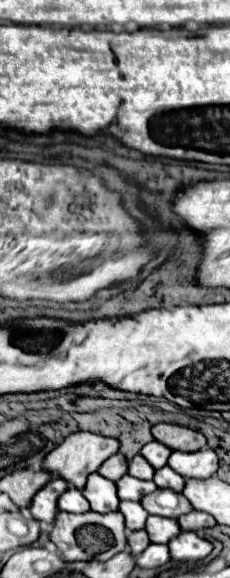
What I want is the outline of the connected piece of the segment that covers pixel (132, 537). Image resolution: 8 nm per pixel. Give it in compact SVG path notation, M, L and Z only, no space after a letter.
M144 529L128 533L128 547L130 547L130 553L134 557L138 557L148 545L150 545L150 539L148 539L148 533Z

